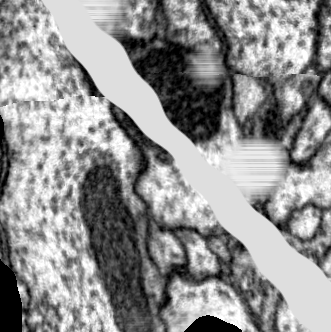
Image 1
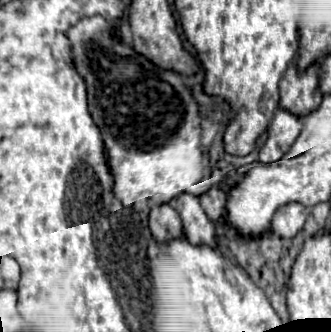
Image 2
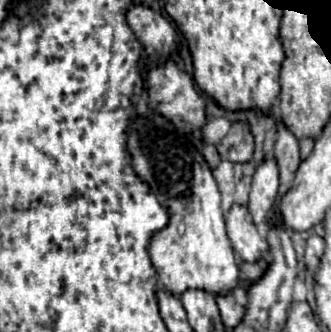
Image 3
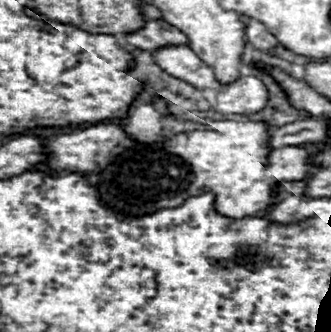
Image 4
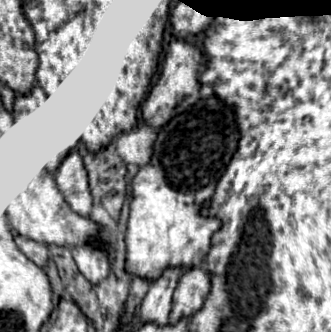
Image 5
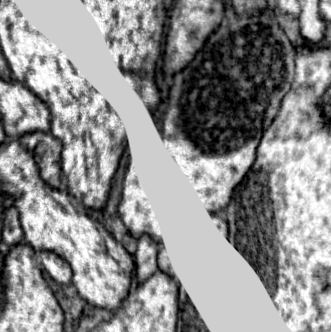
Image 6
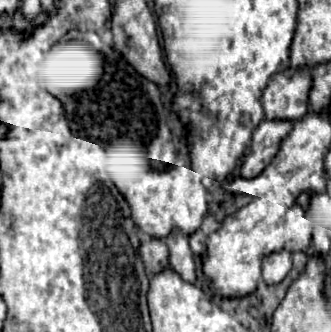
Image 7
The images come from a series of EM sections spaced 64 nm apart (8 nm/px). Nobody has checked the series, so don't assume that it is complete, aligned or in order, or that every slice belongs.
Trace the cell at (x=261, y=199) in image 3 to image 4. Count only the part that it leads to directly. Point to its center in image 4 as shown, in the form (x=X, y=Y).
(x=182, y=62)

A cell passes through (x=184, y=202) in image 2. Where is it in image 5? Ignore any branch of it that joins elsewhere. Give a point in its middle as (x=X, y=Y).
(x=155, y=306)

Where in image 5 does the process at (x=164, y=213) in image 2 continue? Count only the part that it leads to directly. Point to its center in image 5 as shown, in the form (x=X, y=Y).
(x=192, y=287)

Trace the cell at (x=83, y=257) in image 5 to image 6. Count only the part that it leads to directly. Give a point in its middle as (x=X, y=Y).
(x=58, y=271)

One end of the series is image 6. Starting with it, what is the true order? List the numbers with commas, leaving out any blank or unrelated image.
6, 7, 2, 1, 5, 4, 3

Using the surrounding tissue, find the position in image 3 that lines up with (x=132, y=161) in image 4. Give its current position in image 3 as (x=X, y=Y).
(x=169, y=134)

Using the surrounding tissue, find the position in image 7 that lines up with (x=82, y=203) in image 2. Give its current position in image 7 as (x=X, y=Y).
(x=98, y=231)

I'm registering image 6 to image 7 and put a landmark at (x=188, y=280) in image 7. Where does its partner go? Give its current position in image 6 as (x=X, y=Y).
(x=139, y=290)

